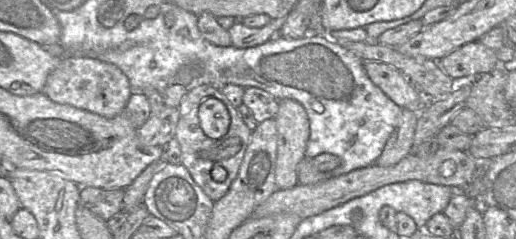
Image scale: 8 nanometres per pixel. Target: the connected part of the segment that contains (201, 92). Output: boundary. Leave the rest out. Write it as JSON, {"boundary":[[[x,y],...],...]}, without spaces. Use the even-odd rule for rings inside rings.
{"boundary":[[[206,84],[191,86],[181,99],[178,109],[179,120],[174,137],[180,145],[181,164],[187,168],[193,180],[203,189],[208,197],[213,201],[217,201],[227,193],[231,183],[237,177],[252,131],[244,123],[237,107],[232,105],[222,94],[220,88],[216,86]],[[208,98],[216,98],[223,102],[230,115],[229,130],[219,139],[209,138],[200,126],[199,106]]]}

